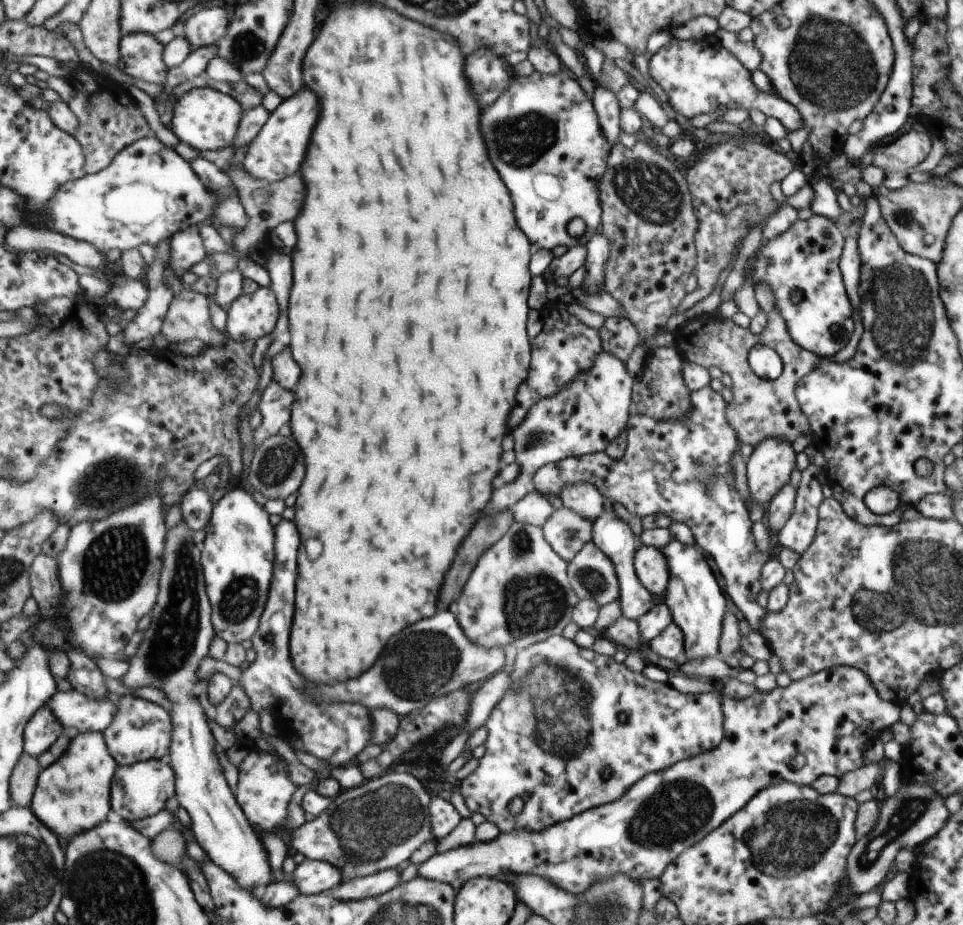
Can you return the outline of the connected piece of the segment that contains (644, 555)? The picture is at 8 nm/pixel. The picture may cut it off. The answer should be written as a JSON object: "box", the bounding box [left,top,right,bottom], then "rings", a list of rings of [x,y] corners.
{"box":[634,546,671,596],"rings":[[[639,546],[634,556],[634,568],[638,580],[650,594],[660,596],[662,592],[667,591],[671,574],[667,557],[661,549]]]}

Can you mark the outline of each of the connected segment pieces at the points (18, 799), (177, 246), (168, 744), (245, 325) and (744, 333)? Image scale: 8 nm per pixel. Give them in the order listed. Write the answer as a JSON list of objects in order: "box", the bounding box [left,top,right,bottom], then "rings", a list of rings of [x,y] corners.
[{"box":[11,753,43,807],"rings":[[[24,753],[23,759],[18,763],[15,774],[11,778],[13,800],[19,807],[32,807],[43,769],[39,758]]]},{"box":[172,226,211,278],"rings":[[[192,226],[188,230],[178,232],[172,238],[172,268],[181,278],[185,272],[192,272],[191,268],[199,262],[207,262],[211,254],[204,247],[204,240],[200,236],[200,227]]]},{"box":[105,694,175,766],"rings":[[[111,694],[111,699],[118,704],[118,714],[112,726],[105,730],[106,740],[112,754],[119,761],[120,766],[135,765],[138,762],[149,760],[167,760],[172,754],[172,740],[174,740],[175,725],[171,711],[160,704],[137,697],[134,694],[118,696]]]},{"box":[228,287,280,342],"rings":[[[260,287],[255,293],[243,294],[229,308],[228,335],[238,342],[270,336],[280,320],[279,296],[274,288]]]},{"box":[674,309,820,447],"rings":[[[774,309],[774,352],[780,356],[783,370],[776,380],[761,379],[748,366],[748,352],[760,342],[762,336],[752,334],[749,328],[738,326],[733,319],[724,320],[713,314],[702,314],[682,324],[674,335],[676,348],[690,362],[706,367],[716,366],[728,374],[733,382],[733,401],[727,404],[727,418],[739,436],[741,445],[756,447],[768,438],[782,438],[790,444],[800,436],[813,438],[807,414],[803,412],[796,396],[800,380],[816,368],[820,368],[820,357],[805,348],[800,348],[788,332],[787,321]]]}]

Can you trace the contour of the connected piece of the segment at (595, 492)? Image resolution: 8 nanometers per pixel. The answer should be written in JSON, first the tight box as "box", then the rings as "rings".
{"box":[559,482,604,522],"rings":[[[578,482],[566,485],[560,490],[559,497],[564,507],[590,522],[603,515],[604,498],[599,489],[594,488],[592,484]]]}

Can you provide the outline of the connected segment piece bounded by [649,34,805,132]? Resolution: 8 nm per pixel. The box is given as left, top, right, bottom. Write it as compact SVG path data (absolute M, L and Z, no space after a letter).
M715 34L701 40L682 40L673 36L668 46L662 46L650 58L649 73L654 82L668 94L672 108L689 120L694 116L720 112L720 108L725 111L742 108L748 111L760 110L767 117L778 118L787 132L805 126L802 114L795 106L780 98L777 93L761 92L752 83L751 72L720 44L720 38Z

